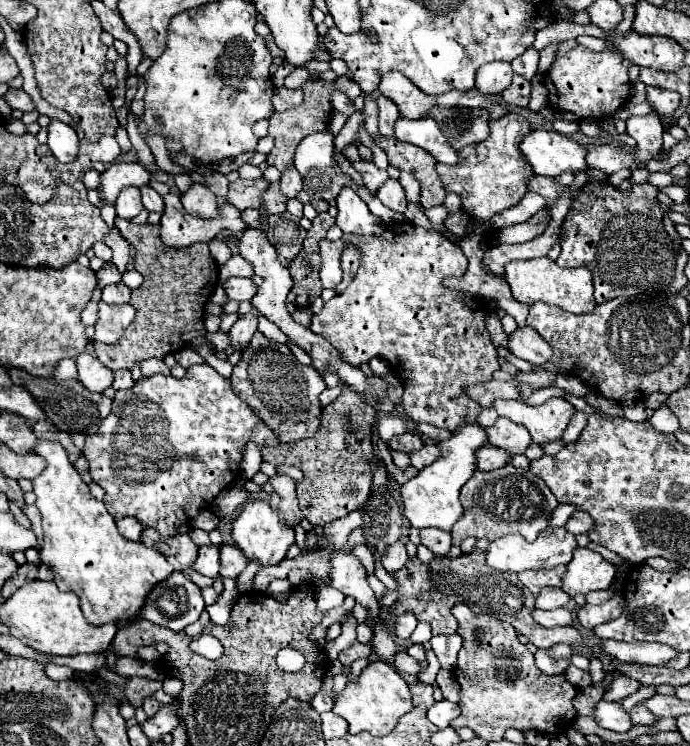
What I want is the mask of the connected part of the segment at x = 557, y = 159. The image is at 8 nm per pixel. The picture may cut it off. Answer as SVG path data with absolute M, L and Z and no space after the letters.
M534 130L530 132L520 150L524 152L526 160L532 164L538 176L560 176L562 172L578 174L588 168L586 164L586 150L582 146L554 130Z

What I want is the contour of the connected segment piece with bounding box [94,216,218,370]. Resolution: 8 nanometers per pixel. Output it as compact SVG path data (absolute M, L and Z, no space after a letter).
M115 218L115 226L120 234L128 240L128 244L136 250L134 254L134 268L144 276L144 282L140 288L132 290L130 304L136 308L136 318L128 326L128 330L122 334L122 338L114 344L102 344L94 342L94 354L98 360L102 360L110 370L132 370L136 362L148 360L148 358L164 358L170 352L178 352L190 346L192 338L206 336L204 330L204 306L210 300L216 284L218 284L218 264L210 256L208 244L194 244L188 248L172 248L166 246L158 238L158 224L134 224L126 218Z

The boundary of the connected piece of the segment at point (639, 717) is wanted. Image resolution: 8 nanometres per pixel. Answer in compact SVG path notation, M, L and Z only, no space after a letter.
M634 706L632 708L632 712L630 712L630 716L632 716L632 724L634 726L654 726L656 722L658 722L658 716L654 716L646 706Z

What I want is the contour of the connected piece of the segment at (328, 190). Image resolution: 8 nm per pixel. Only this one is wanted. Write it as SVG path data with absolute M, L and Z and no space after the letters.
M330 130L310 134L310 136L306 136L306 138L298 144L296 156L294 156L294 164L296 164L296 170L300 172L300 176L302 176L302 180L304 180L304 190L306 190L310 196L330 202L330 200L334 200L334 198L340 194L340 190L342 190L344 186L350 186L350 188L356 190L356 194L366 202L370 211L381 218L385 223L403 222L405 220L403 214L390 209L389 215L384 215L386 208L380 200L378 200L376 196L372 196L366 187L356 186L348 176L344 176L342 170L336 166L336 162L334 162L334 158L332 158L332 152L334 152L334 136L330 134Z

